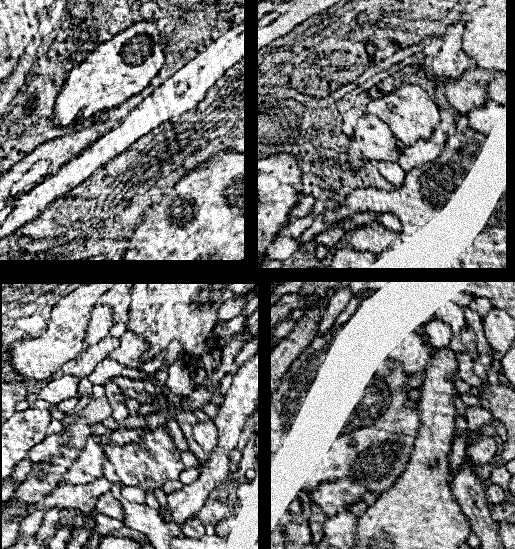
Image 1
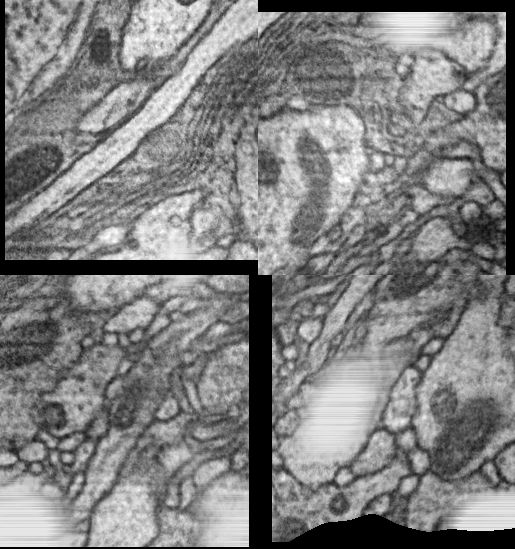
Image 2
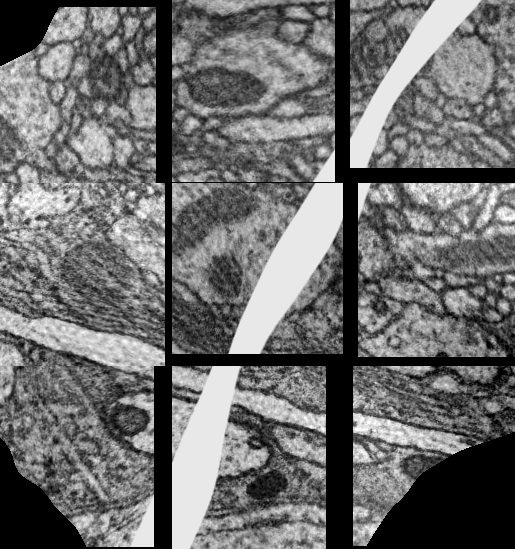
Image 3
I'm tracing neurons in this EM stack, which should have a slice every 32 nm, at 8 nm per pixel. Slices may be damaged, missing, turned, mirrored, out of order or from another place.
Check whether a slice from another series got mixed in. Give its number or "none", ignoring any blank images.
none

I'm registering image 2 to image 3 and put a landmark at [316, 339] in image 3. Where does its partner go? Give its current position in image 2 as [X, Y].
[203, 171]

